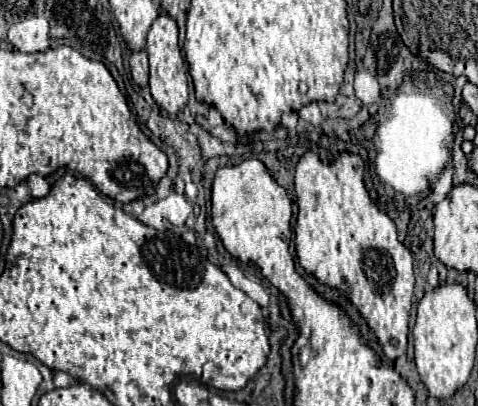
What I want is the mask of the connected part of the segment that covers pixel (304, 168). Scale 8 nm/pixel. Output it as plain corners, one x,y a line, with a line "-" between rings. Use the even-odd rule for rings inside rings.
307,151
295,171
295,193
299,205
299,217
295,225
295,251
299,263
305,271
311,271
321,283
337,287
347,293
347,285
351,287
349,301
363,313
367,325
377,335
383,351
389,359
397,359
407,351
409,333
409,311
413,305
415,275
411,251
397,239
397,227
391,217
377,209
371,199
365,181
365,163
359,155
353,153
337,153
337,157
329,163
323,163
317,153

